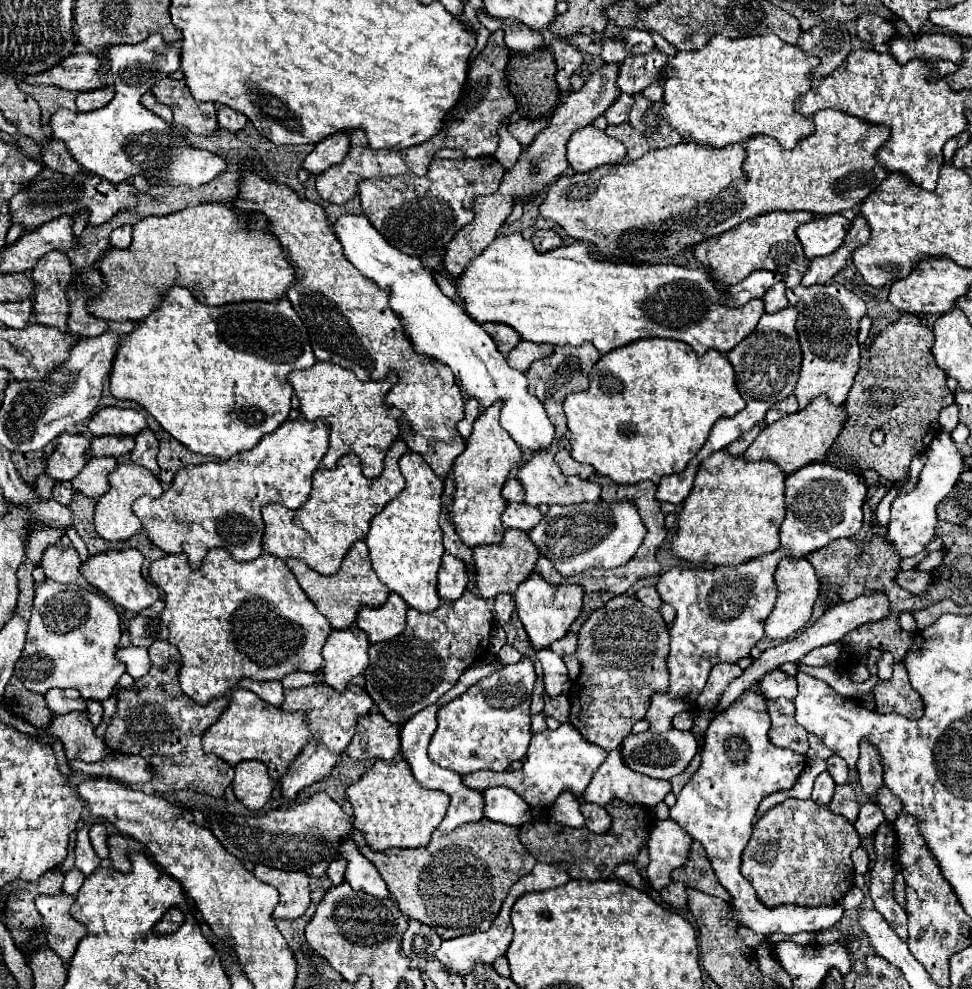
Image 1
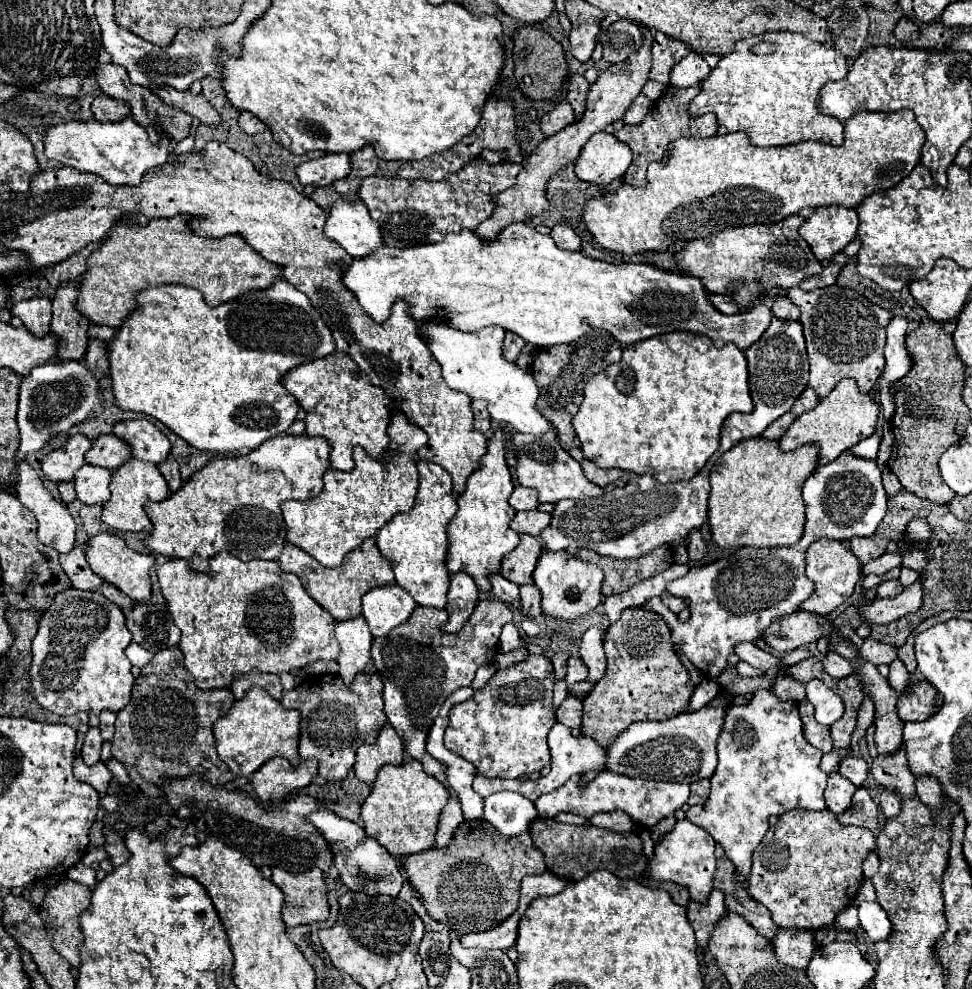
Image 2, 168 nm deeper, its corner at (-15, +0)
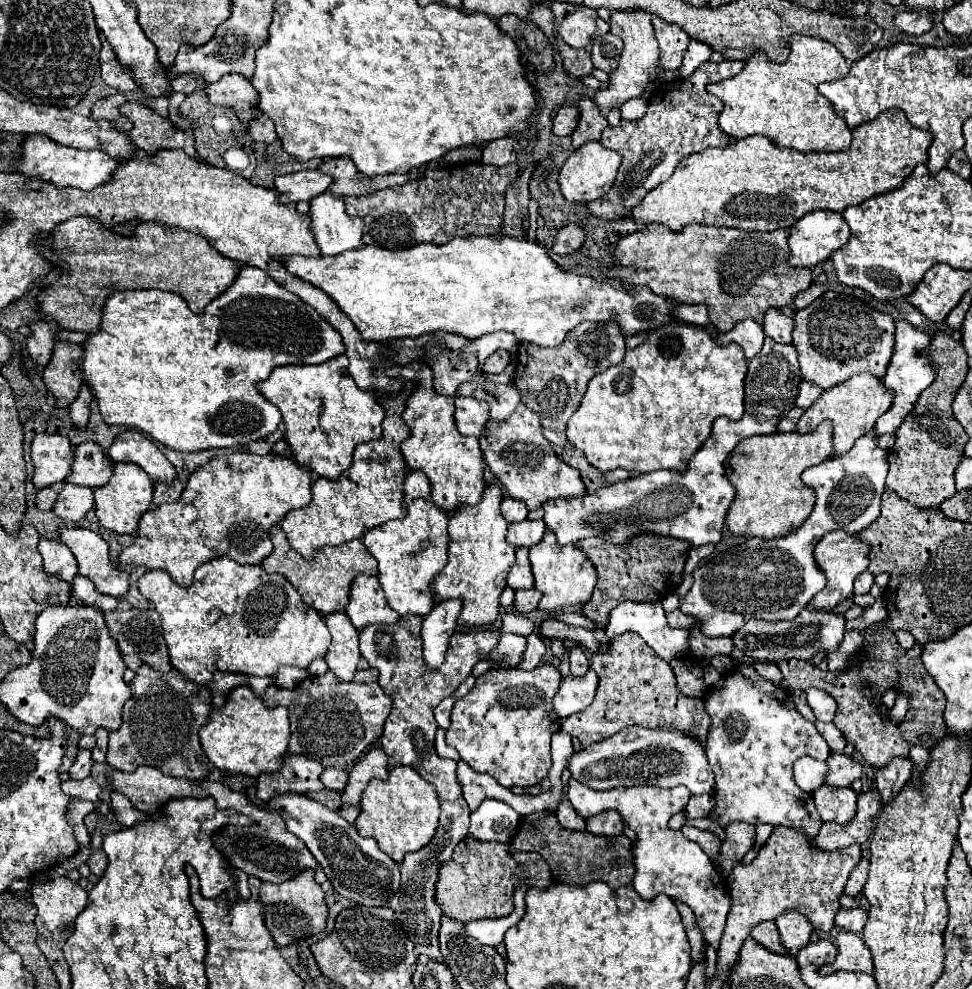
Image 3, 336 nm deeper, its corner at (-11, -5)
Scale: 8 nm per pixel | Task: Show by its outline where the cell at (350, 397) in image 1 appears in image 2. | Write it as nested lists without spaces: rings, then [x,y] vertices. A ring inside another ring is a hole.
[[[333,352],[325,358],[301,364],[281,378],[283,386],[295,396],[305,410],[305,434],[327,438],[331,444],[329,466],[333,470],[353,470],[353,448],[363,446],[371,456],[381,456],[389,450],[387,426],[391,418],[391,400],[383,388],[373,386],[365,372],[345,354]]]

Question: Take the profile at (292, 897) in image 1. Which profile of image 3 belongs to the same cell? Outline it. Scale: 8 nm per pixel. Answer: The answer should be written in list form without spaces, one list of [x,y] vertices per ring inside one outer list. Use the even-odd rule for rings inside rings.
[[[305,869],[295,879],[285,883],[261,883],[259,899],[265,905],[265,923],[271,931],[275,943],[279,947],[289,945],[293,941],[311,937],[315,933],[321,933],[325,929],[327,919],[327,905],[325,905],[325,893],[323,889],[313,881],[313,871]]]

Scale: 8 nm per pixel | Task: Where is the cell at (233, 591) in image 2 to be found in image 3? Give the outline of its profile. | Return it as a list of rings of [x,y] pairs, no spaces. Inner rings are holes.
[[[227,557],[213,559],[195,571],[195,581],[191,587],[179,587],[167,571],[147,571],[139,579],[139,591],[155,605],[163,619],[171,665],[197,685],[211,683],[215,671],[265,677],[275,675],[283,665],[307,669],[313,659],[325,657],[331,645],[325,619],[301,601],[295,587],[283,575],[267,573],[261,565],[243,567]]]

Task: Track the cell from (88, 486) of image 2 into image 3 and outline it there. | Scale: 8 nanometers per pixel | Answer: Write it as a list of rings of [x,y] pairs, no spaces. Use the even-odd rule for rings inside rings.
[[[63,483],[53,511],[63,521],[77,523],[91,507],[93,507],[93,489],[73,485],[73,483]]]

